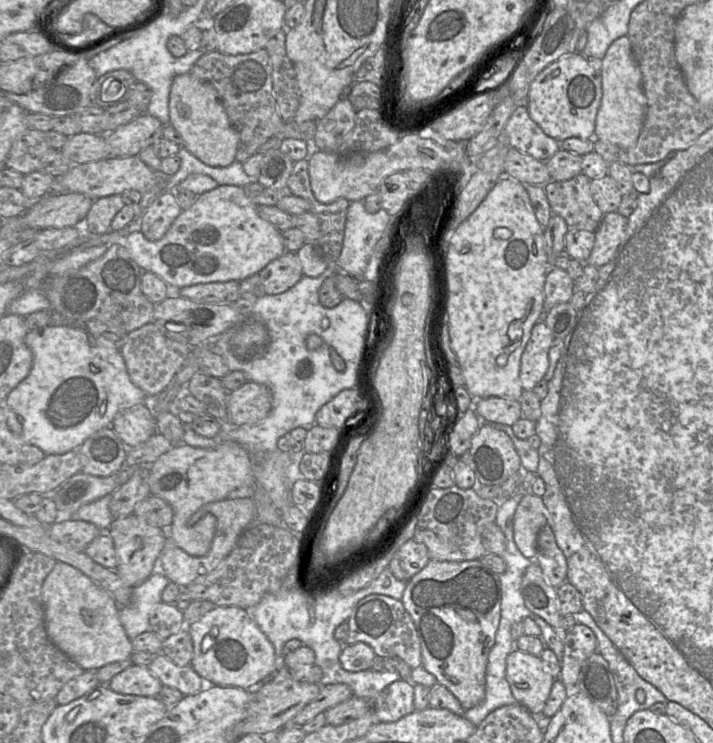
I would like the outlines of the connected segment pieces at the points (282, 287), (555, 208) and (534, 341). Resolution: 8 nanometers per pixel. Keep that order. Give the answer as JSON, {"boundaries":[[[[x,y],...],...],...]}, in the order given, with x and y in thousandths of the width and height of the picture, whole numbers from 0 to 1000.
{"boundaries":[[[[408,338],[380,351],[362,369],[374,397],[405,390],[425,373],[422,353],[415,339]]],[[[815,233],[795,244],[771,242],[762,250],[776,289],[790,293],[797,307],[835,312],[847,291],[832,269],[827,244]]],[[[752,435],[731,479],[729,513],[734,525],[748,525],[770,493],[770,468],[777,454],[766,435]]]]}

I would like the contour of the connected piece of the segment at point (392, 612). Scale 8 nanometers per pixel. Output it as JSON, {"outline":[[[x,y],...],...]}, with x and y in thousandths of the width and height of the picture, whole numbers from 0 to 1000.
{"outline":[[[533,799],[516,801],[499,813],[487,837],[489,851],[484,861],[484,868],[509,864],[516,867],[529,883],[560,886],[568,890],[578,900],[592,896],[589,863],[581,838],[561,808]]]}

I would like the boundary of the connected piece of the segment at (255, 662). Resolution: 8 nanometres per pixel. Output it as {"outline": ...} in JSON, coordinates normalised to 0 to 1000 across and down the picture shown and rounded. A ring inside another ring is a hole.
{"outline":[[[303,816],[278,836],[261,841],[271,864],[266,896],[304,923],[346,927],[369,919],[390,902],[390,883],[374,856],[352,832],[348,821],[331,816]]]}

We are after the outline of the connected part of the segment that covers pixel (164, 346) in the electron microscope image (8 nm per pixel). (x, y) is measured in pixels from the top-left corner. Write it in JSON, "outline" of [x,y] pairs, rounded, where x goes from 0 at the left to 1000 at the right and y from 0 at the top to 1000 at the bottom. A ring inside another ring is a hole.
{"outline":[[[213,433],[181,447],[175,463],[168,470],[184,513],[209,536],[233,524],[266,472],[265,466],[234,455]]]}

